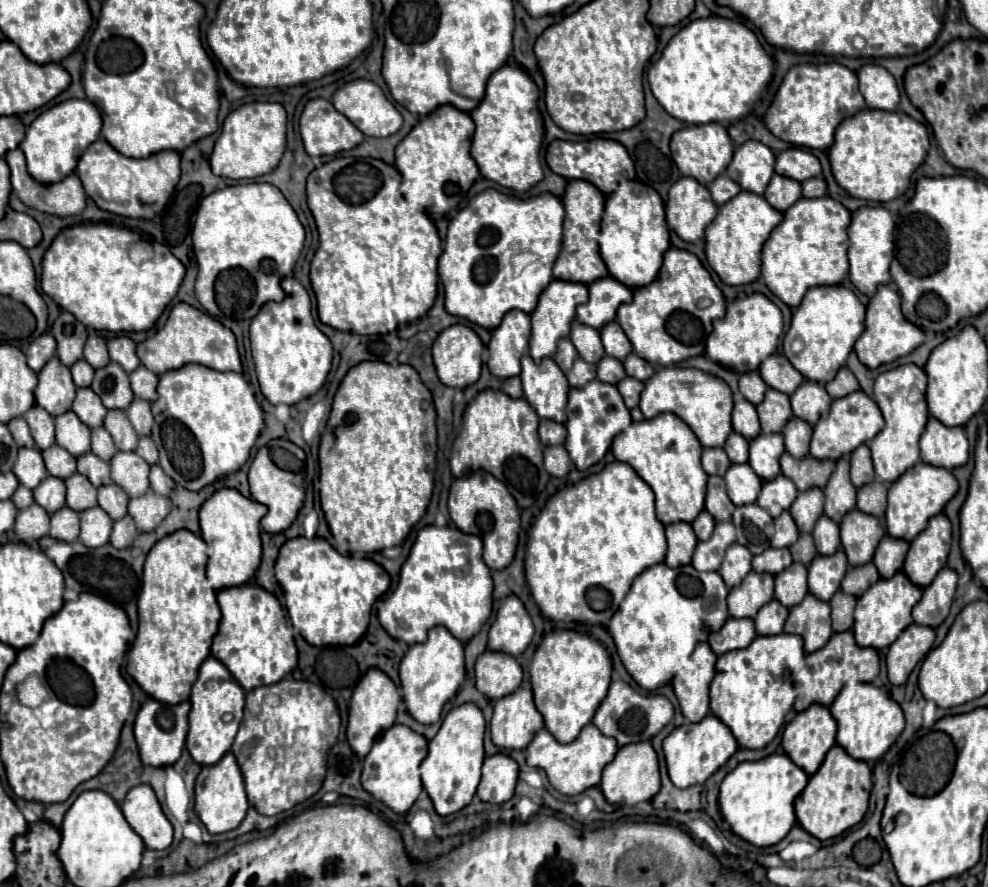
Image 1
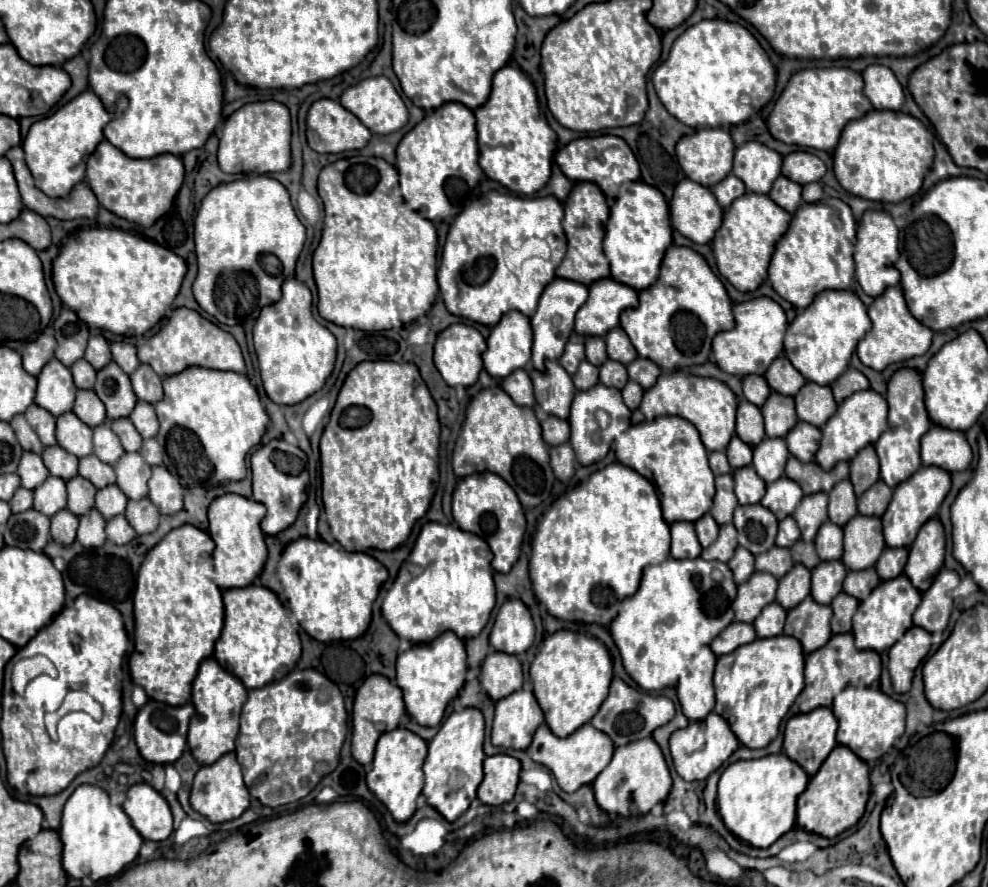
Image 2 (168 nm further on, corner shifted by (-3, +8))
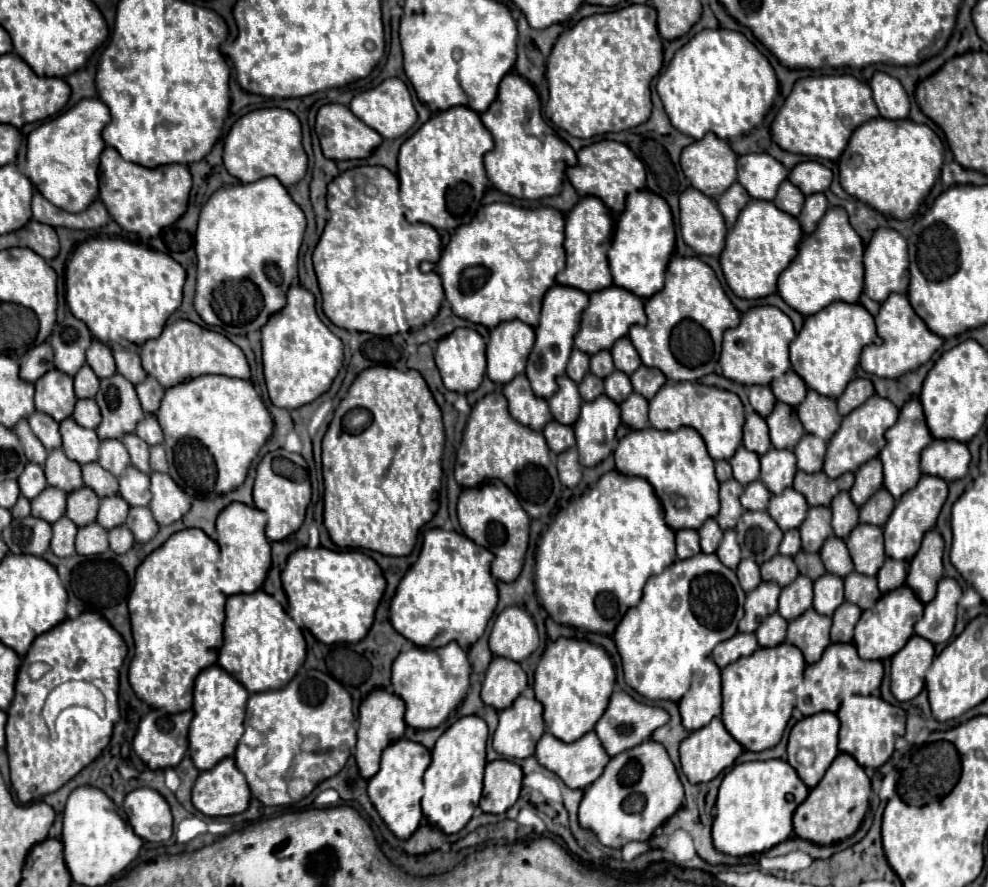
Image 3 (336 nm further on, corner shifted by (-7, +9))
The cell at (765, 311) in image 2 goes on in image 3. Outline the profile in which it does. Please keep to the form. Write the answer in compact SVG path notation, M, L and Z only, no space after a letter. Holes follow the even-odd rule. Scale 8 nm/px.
M771 305L749 309L741 317L739 327L725 331L723 351L719 359L723 377L741 385L769 385L773 379L785 375L791 369L789 345L793 337L793 323L781 309Z

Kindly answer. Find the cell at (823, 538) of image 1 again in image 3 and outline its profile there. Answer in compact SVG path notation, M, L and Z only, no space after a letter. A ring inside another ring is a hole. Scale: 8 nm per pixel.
M829 537L821 547L819 555L823 559L827 573L833 573L837 577L847 577L853 571L853 561L849 557L847 545L839 537Z

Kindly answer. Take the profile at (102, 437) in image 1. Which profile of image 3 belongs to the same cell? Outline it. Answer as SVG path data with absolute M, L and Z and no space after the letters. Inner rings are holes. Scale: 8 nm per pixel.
M117 439L101 441L99 465L103 469L107 469L109 473L113 473L115 477L121 477L121 473L129 467L129 453L127 453L125 445L121 445L121 441L117 441Z

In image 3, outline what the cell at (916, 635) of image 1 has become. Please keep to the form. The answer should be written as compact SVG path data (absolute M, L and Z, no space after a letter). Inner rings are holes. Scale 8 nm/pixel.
M913 635L907 645L891 658L890 689L897 701L911 701L925 685L925 673L935 657L933 643Z

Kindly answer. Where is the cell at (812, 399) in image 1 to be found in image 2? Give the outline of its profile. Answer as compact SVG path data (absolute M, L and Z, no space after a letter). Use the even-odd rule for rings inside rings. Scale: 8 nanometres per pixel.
M807 382L795 396L797 416L803 422L813 426L823 426L837 410L837 402L829 386L817 386L815 382Z

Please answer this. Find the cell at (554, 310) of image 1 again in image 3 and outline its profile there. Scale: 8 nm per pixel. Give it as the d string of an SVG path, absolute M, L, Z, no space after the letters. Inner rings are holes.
M553 285L543 299L543 309L541 309L541 323L535 329L535 347L529 355L525 375L531 383L531 389L535 397L539 399L549 399L557 391L557 377L565 375L565 365L569 361L569 353L573 349L573 337L579 329L581 323L581 313L585 311L585 305L589 303L587 293L565 287L565 285Z

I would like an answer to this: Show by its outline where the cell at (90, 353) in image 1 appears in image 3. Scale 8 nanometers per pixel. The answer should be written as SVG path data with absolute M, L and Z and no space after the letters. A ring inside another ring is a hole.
M97 339L91 341L91 347L87 349L87 365L97 373L99 379L111 377L115 373L115 361L113 353L105 343L99 343Z

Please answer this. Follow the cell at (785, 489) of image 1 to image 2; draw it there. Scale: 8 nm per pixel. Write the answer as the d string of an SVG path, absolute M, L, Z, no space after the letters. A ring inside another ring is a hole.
M783 476L777 482L767 484L767 492L761 498L761 504L765 508L773 510L773 514L777 514L777 518L781 520L781 518L793 514L795 506L801 502L801 498L803 498L801 486L795 480Z

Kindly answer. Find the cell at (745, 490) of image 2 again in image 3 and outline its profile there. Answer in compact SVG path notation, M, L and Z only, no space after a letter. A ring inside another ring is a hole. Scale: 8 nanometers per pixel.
M753 481L745 487L745 493L741 495L741 505L745 509L761 509L765 511L769 505L771 493L765 489L765 485L761 481Z

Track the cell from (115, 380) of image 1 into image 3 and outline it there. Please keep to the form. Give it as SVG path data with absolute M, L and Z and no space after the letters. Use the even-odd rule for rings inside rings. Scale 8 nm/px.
M119 373L101 379L95 401L103 417L97 427L99 439L121 439L125 433L133 433L137 423L145 417L133 383Z

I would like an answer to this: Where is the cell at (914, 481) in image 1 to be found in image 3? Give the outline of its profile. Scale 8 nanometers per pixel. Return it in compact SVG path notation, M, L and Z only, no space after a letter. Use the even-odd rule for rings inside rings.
M923 475L911 491L907 491L895 505L887 525L883 527L885 533L885 555L887 557L897 557L897 561L911 561L921 545L923 535L935 527L939 511L947 499L947 483L941 481L939 477L929 477Z

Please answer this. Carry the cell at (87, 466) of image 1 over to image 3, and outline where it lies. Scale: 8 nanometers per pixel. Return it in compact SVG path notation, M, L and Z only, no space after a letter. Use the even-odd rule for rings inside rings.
M99 463L83 465L81 471L83 471L83 483L85 483L85 487L93 489L93 491L97 493L99 499L105 499L105 497L117 495L117 491L119 491L117 477L111 475L109 471L105 471Z

